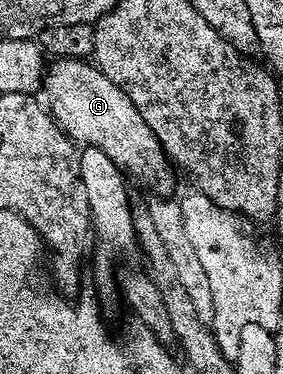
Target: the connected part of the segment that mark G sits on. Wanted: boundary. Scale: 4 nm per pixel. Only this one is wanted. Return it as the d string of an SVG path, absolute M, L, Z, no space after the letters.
M53 58L44 72L42 95L56 124L68 134L68 138L73 143L102 149L102 153L106 153L106 157L110 157L110 161L114 161L114 165L118 165L125 176L132 178L133 175L142 186L153 187L157 196L168 197L173 194L172 171L174 172L174 167L167 152L164 151L158 137L154 137L150 125L142 121L142 113L134 109L134 101L130 101L130 97L126 97L126 93L122 93L122 89L118 89L118 85L114 85L110 77L102 74L95 62L83 59Z

